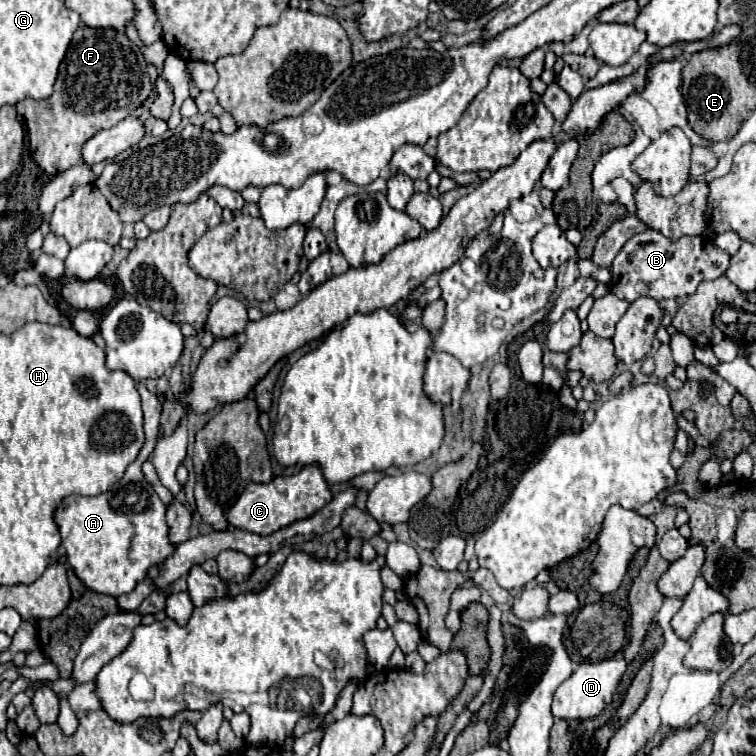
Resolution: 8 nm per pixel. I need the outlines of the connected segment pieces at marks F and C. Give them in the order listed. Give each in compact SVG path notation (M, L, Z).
M80 26L68 46L64 62L60 64L60 72L58 72L58 80L54 84L52 96L48 96L46 100L26 98L16 104L16 110L26 122L32 158L44 172L54 176L54 174L60 174L60 172L80 164L82 144L88 138L92 138L96 132L100 132L104 128L112 128L120 120L124 120L132 110L142 106L142 102L146 100L146 96L150 92L152 92L152 82L146 72L146 60L138 46L134 46L120 32Z
M314 464L314 466L306 466L302 468L302 472L294 474L294 476L278 476L268 484L254 484L250 482L242 496L236 500L236 504L226 510L226 522L232 528L238 530L246 530L258 536L270 536L272 532L300 520L300 518L308 518L312 516L316 510L320 510L326 502L330 502L332 494L328 490L328 484L322 476L322 470Z

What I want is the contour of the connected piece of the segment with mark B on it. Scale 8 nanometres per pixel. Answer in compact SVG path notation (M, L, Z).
M646 230L634 234L614 258L610 268L610 292L620 300L634 302L642 296L650 296L654 300L664 298L684 298L696 292L696 286L704 280L716 280L724 274L730 264L730 256L722 250L716 250L710 236L684 236L676 242L656 234L654 230Z

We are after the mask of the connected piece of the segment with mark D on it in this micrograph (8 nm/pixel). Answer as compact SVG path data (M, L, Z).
M606 658L600 662L582 662L570 678L566 678L558 690L554 692L554 702L552 702L552 716L554 718L564 718L564 720L586 720L598 716L604 706L612 700L612 694L626 672L626 662L624 658Z

